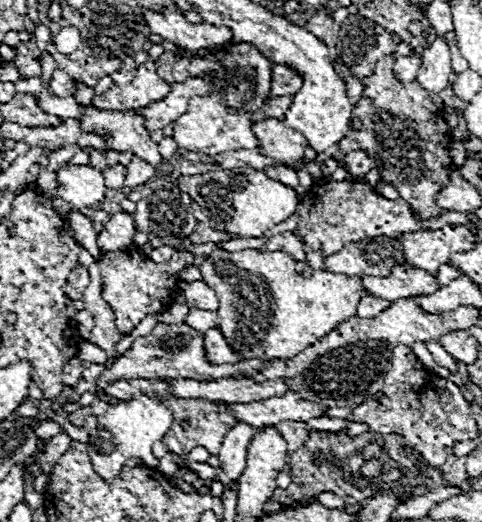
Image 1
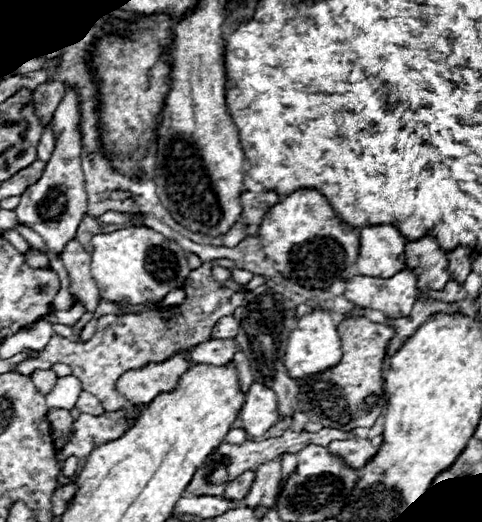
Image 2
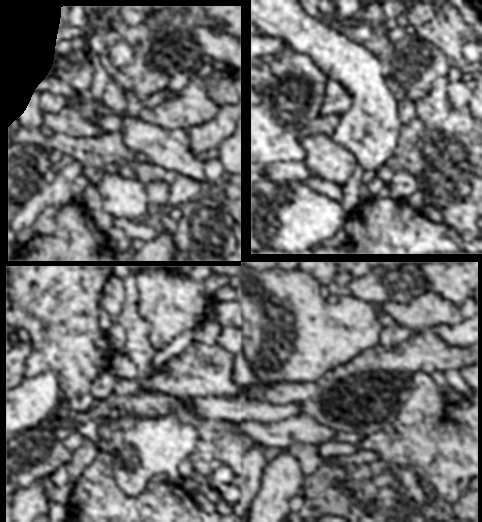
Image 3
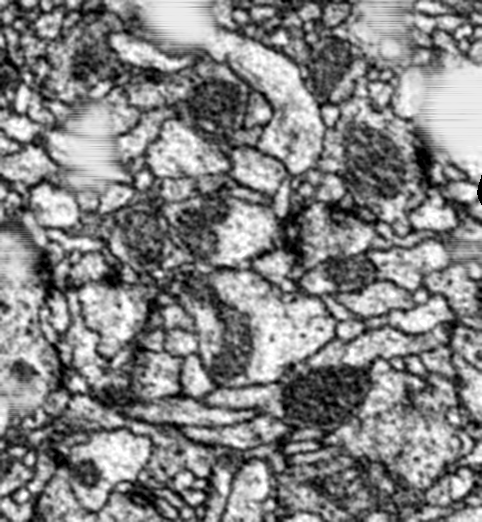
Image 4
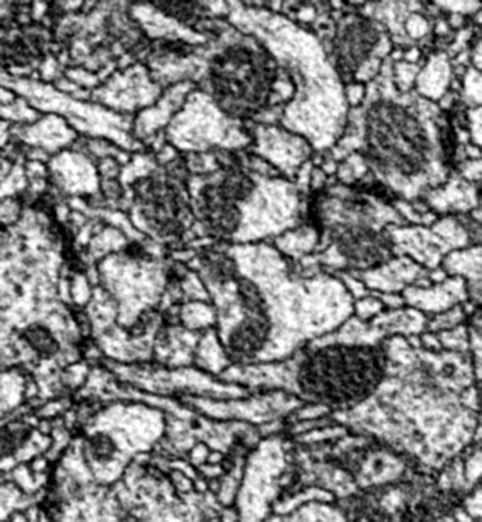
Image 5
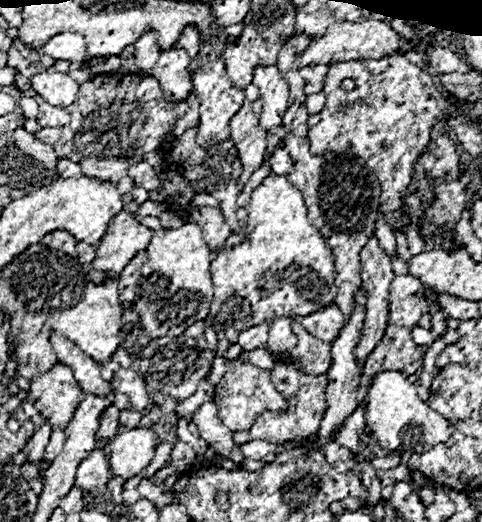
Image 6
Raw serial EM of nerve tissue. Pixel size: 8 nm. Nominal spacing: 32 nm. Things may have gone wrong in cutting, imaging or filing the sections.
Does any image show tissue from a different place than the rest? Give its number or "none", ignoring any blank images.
2

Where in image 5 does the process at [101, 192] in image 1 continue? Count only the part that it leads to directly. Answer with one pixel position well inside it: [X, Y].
[72, 171]

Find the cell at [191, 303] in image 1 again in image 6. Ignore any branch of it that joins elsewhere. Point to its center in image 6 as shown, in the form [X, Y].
[256, 337]

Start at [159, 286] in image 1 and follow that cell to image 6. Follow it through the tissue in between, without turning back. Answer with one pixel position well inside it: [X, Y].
[243, 395]

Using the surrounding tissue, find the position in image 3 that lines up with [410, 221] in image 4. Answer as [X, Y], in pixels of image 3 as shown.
[477, 226]

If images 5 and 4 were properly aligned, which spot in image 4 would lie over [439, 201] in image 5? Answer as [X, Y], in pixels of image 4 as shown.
[417, 221]

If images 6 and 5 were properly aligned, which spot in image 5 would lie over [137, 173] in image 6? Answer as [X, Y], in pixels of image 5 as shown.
[352, 163]

